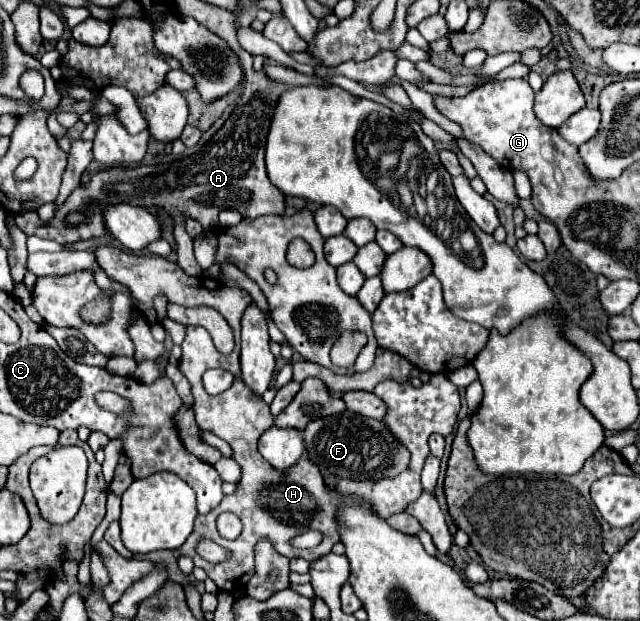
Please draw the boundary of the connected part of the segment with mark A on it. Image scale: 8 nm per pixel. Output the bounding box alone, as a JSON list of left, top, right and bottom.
[18,67,286,275]

